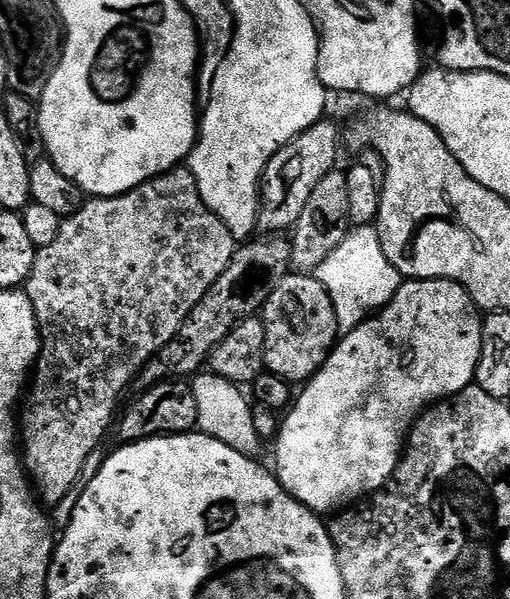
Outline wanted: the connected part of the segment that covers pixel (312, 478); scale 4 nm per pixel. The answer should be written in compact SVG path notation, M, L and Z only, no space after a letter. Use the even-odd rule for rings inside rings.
M405 279L397 287L394 298L385 308L381 308L371 318L364 321L353 330L341 335L337 345L328 356L328 360L322 365L316 375L299 389L294 403L287 409L283 417L280 430L276 433L274 447L276 447L276 468L274 475L280 481L280 485L290 493L299 504L305 504L317 514L335 514L377 492L391 480L394 470L400 465L400 457L406 447L408 433L421 412L429 409L434 404L456 396L462 390L466 390L476 378L478 362L482 354L482 334L484 322L468 291L453 280L410 280Z

